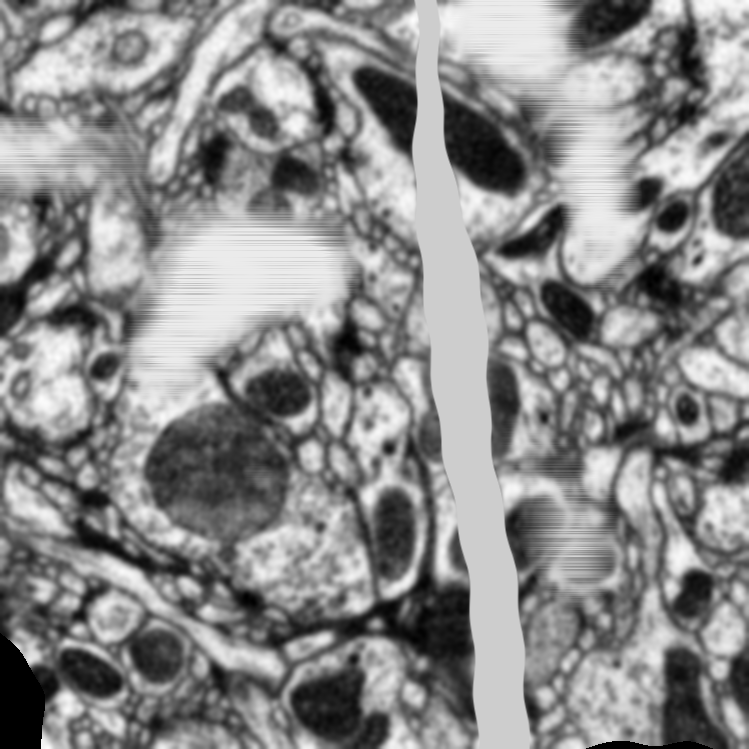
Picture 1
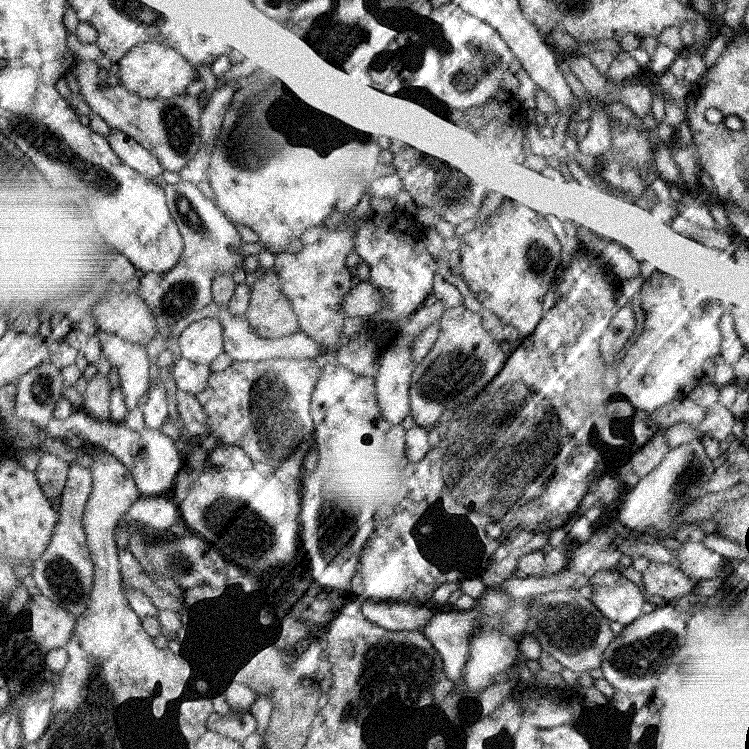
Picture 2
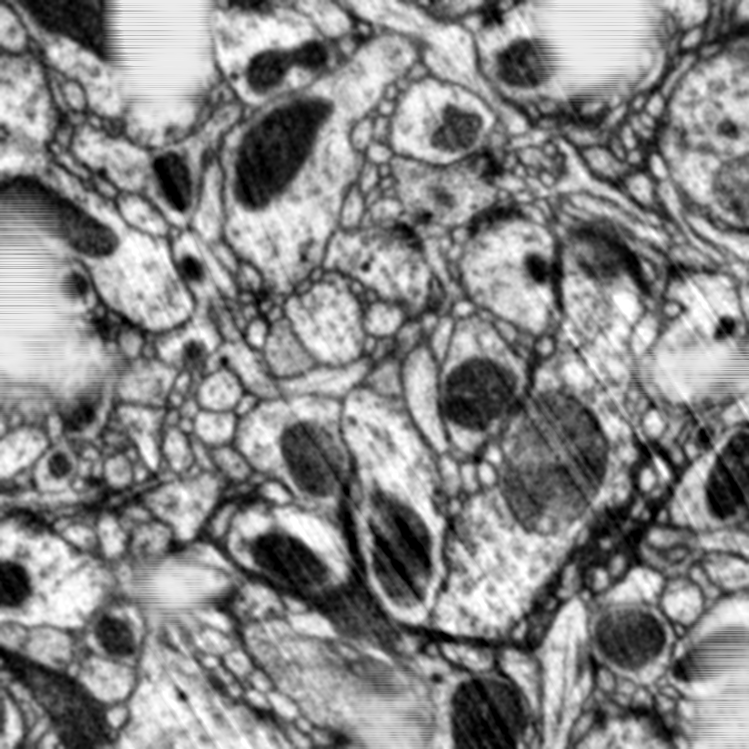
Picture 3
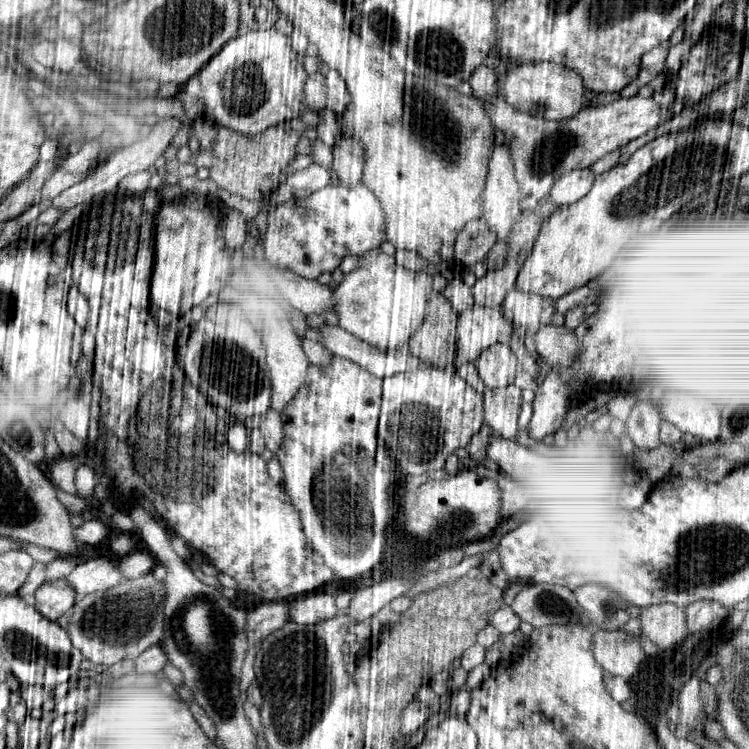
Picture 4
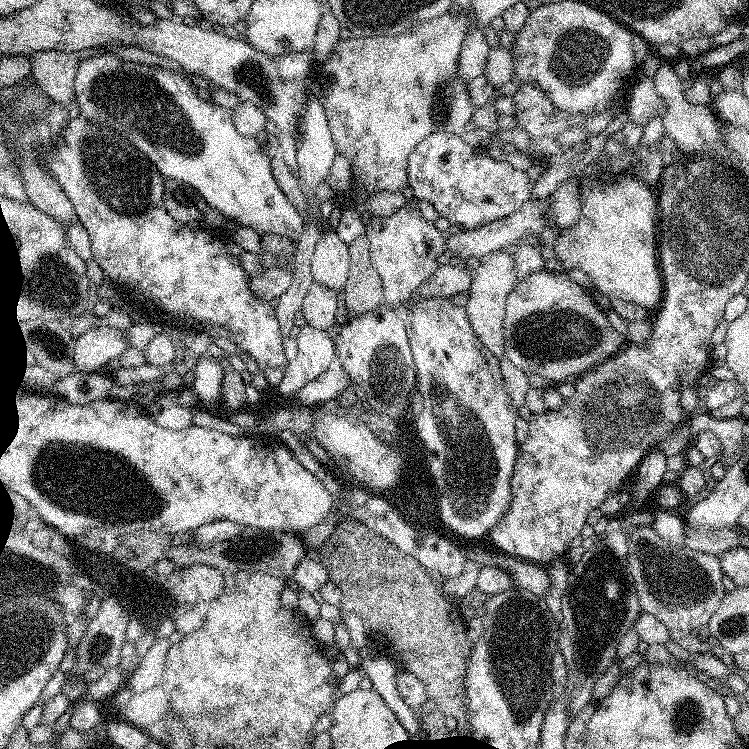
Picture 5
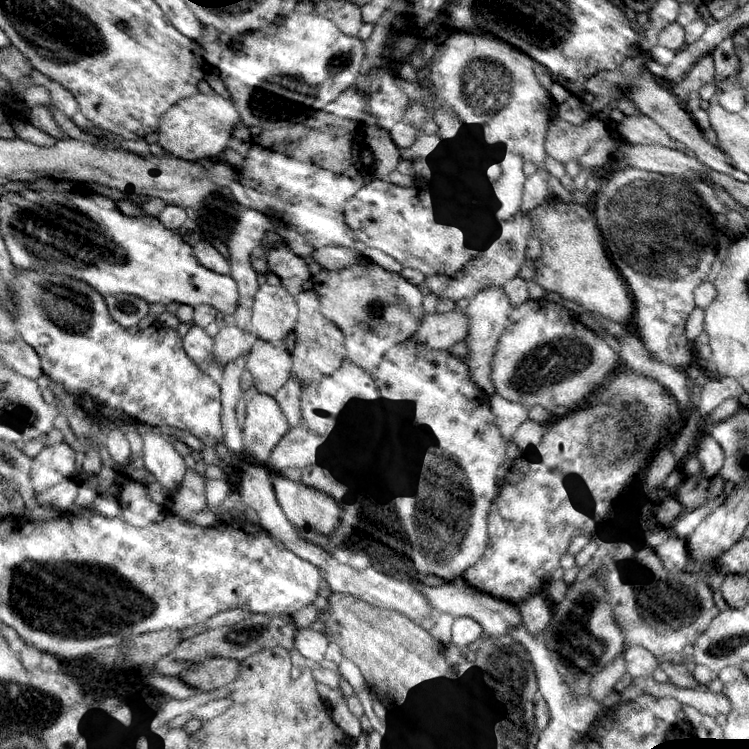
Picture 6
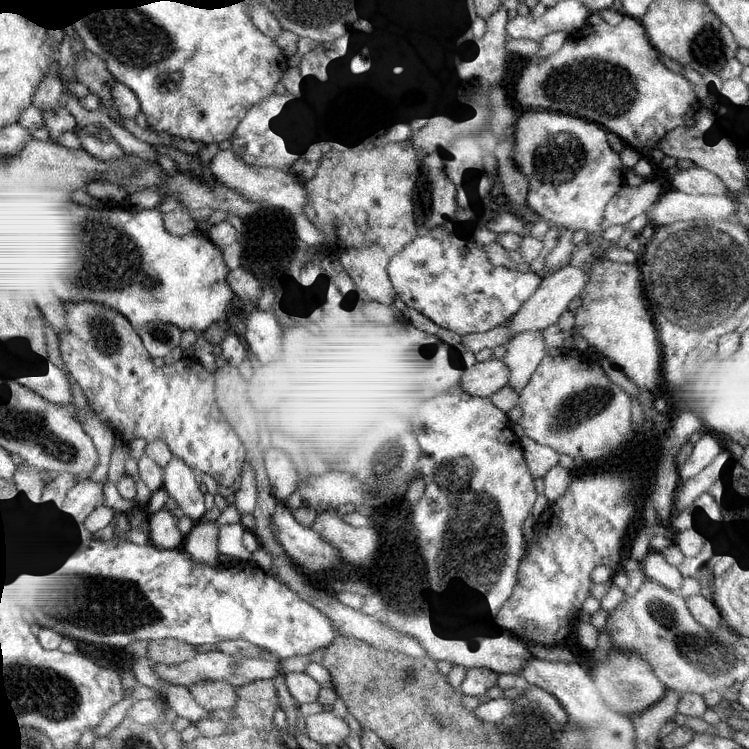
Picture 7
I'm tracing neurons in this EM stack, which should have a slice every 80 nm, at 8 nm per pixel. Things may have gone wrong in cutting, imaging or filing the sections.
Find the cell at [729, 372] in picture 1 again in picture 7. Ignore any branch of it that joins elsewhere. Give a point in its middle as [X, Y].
[82, 499]

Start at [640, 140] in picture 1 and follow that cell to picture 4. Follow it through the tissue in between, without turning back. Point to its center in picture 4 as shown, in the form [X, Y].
[572, 186]

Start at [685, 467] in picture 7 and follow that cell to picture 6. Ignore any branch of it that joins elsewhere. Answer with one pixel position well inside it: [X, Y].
[717, 390]

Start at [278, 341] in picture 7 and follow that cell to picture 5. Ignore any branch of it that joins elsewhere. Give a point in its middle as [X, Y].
[160, 112]

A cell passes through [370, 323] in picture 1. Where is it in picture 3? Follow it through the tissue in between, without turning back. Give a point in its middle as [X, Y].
[378, 320]

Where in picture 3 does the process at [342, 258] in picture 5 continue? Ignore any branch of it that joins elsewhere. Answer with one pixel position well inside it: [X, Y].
[248, 364]

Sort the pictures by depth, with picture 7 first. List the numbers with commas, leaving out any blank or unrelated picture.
7, 6, 5, 4, 3, 2, 1

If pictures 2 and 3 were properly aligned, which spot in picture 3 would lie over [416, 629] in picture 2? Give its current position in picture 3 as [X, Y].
[501, 669]

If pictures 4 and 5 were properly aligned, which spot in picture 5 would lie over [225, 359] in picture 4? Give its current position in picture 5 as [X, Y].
[556, 326]

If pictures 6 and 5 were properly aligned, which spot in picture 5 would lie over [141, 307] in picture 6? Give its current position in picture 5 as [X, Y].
[202, 208]

